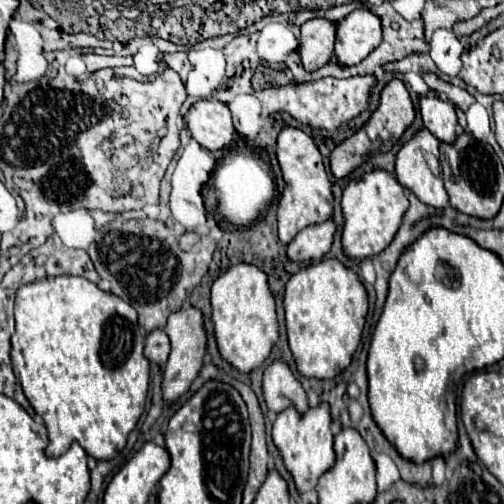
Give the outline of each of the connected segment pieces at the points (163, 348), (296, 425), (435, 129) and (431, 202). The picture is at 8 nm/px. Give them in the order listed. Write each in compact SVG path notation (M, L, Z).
M164 330L150 332L148 338L146 338L146 346L144 346L146 358L150 362L156 362L162 368L168 360L168 352L170 352L170 340L168 340L166 332Z
M320 404L316 408L310 408L304 416L298 416L294 408L288 408L278 414L274 426L272 426L272 440L284 460L284 468L292 474L296 490L300 494L314 490L318 478L332 468L336 454L334 454L334 436L330 432L330 408L328 404Z
M434 92L420 98L420 114L424 120L424 128L428 128L440 142L452 144L458 136L456 110L450 102L438 100Z
M422 130L398 152L396 178L404 188L416 194L420 202L432 208L446 208L448 194L444 190L442 176L432 172L424 156L426 152L438 156L438 140L428 130Z

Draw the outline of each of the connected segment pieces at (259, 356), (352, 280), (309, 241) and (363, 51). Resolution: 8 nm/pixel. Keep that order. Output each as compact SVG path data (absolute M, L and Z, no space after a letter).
M236 264L212 284L212 324L220 356L238 372L252 372L272 352L278 340L276 304L266 274L250 264Z
M322 260L294 274L284 292L288 346L304 378L330 380L352 360L368 314L368 294L360 278L338 260Z
M332 218L322 222L322 224L314 224L308 226L304 230L298 232L298 236L288 244L286 248L286 256L290 262L318 262L322 260L322 256L330 250L332 246L332 236L334 236L334 222Z
M366 8L354 10L336 24L336 44L332 60L346 68L360 64L382 40L380 20Z

